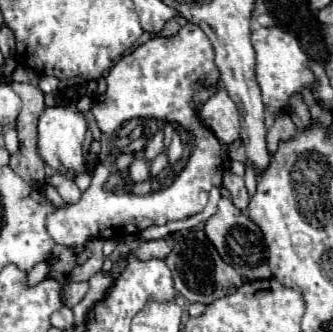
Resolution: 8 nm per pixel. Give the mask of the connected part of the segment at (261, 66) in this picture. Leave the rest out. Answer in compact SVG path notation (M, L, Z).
M259 26L251 32L251 42L255 48L255 78L261 88L263 102L271 112L285 112L285 104L289 104L289 96L293 96L293 92L303 92L307 86L313 88L317 84L317 78L309 68L309 58L291 32L277 26Z

